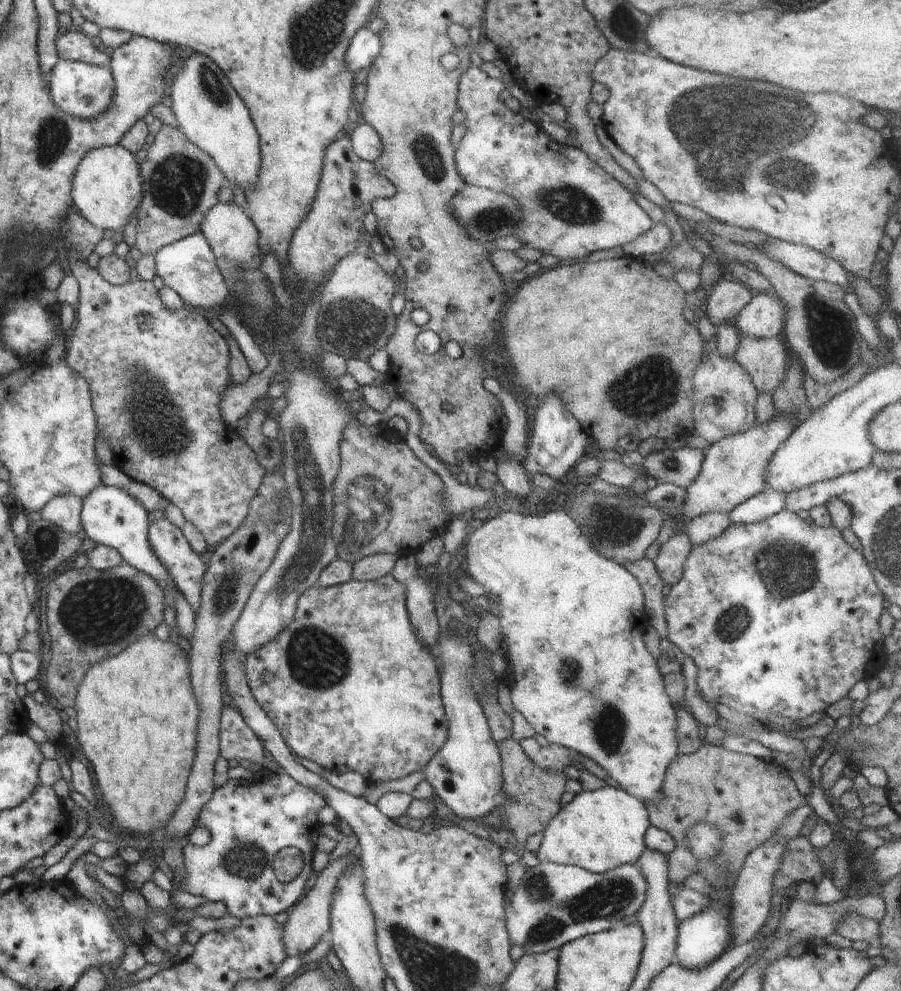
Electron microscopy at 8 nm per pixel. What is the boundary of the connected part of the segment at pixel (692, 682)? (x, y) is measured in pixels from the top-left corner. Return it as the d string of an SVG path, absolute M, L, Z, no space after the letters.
M685 656L682 661L681 672L685 676L683 707L690 712L703 728L710 726L712 723L725 723L719 719L716 710L713 711L699 696L696 686L697 668L690 657Z

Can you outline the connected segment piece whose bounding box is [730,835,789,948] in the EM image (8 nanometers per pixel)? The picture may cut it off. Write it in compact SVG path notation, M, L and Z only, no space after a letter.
M772 835L759 847L753 848L743 862L738 878L731 890L731 944L738 946L754 940L759 935L759 930L764 926L768 914L772 913L770 898L773 895L773 878L780 868L783 852L788 839L781 839Z

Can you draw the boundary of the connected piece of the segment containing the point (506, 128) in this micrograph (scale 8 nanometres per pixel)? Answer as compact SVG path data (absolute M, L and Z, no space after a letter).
M471 65L459 80L457 110L463 112L466 127L461 143L455 149L455 165L466 184L506 193L521 206L523 219L512 235L524 245L543 254L553 254L560 263L578 262L595 250L624 246L643 235L654 222L632 198L631 192L603 168L594 164L581 148L570 147L549 139L539 124L523 117L500 99L504 84L493 79L480 67Z

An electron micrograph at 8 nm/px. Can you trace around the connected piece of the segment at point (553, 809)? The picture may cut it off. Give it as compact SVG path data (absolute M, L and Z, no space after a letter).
M508 738L498 743L501 765L503 766L503 791L510 794L510 803L505 812L508 817L507 829L512 831L521 847L532 834L542 832L553 816L561 809L560 798L565 792L568 779L564 771L551 772L537 767L521 750L520 743Z

